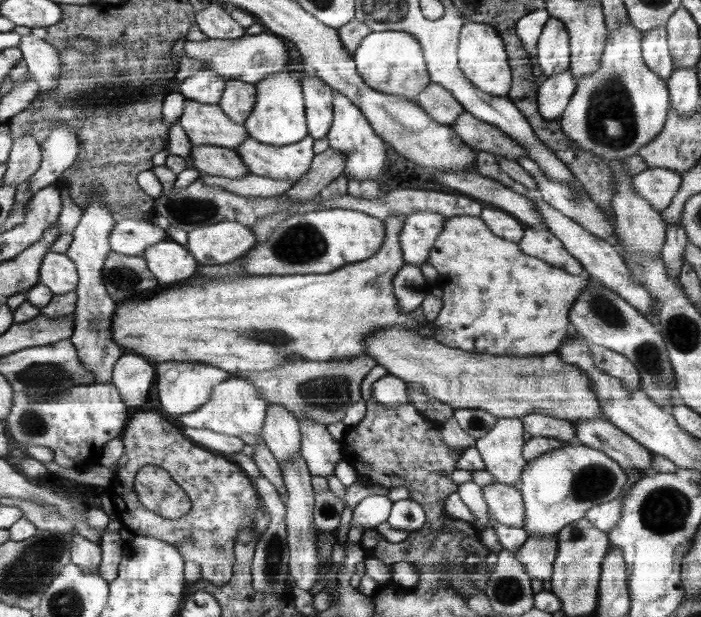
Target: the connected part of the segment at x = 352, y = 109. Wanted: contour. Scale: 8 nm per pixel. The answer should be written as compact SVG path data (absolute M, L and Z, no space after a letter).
M334 92L334 120L332 121L330 132L327 134L329 146L347 154L344 176L348 179L374 179L381 180L382 166L386 166L386 148L382 137L376 134L367 121L367 117L360 110L359 106L347 97Z

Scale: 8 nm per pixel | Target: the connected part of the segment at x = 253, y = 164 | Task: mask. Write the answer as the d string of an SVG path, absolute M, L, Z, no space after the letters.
M248 135L236 148L244 166L258 176L287 180L296 184L315 158L310 135L296 144L272 146Z

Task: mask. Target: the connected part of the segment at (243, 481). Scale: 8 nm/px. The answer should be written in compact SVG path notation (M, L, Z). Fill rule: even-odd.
M158 412L136 414L121 439L128 462L117 470L111 495L115 516L122 526L136 536L160 538L172 543L182 552L184 560L192 560L200 565L203 579L216 586L226 585L234 576L235 542L242 528L255 524L257 518L265 513L260 510L259 493L252 486L250 478L242 472L240 466L194 446L170 424L170 420L166 422ZM148 465L167 470L183 487L192 502L191 509L183 517L176 520L164 518L138 501L134 491L134 477L140 468Z

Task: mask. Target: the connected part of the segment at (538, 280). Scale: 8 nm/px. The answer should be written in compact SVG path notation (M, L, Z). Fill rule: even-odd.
M458 215L446 219L428 254L428 262L434 266L440 278L456 280L456 292L460 288L460 300L443 300L442 310L433 325L434 338L446 346L459 348L473 353L486 353L496 356L542 356L556 352L566 340L570 313L580 292L588 287L588 275L568 274L567 271L554 267L531 255L524 254L518 243L494 236L486 223L474 215Z

